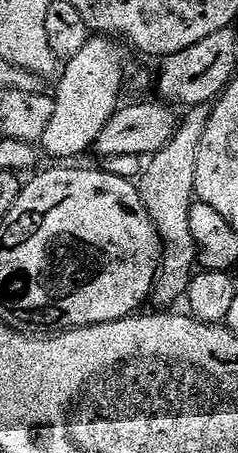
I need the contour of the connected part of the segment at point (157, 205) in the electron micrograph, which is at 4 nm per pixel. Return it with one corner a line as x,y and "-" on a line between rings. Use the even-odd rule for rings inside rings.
203,105
187,110
186,120
177,124
170,143
164,145
155,155
149,156
142,174
136,180
140,197
146,202
158,236
162,238
162,261
158,268
158,278
154,280
153,302
174,303
185,296
190,276
196,267
196,252
192,241
192,225
188,225
190,206
196,201
194,182
196,181
196,157
198,145
210,119
211,108

